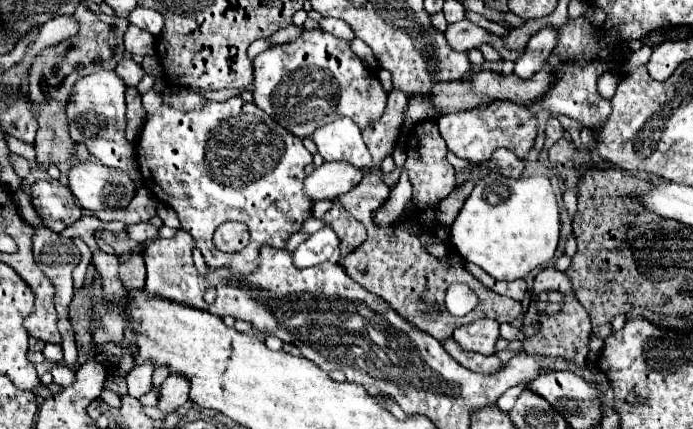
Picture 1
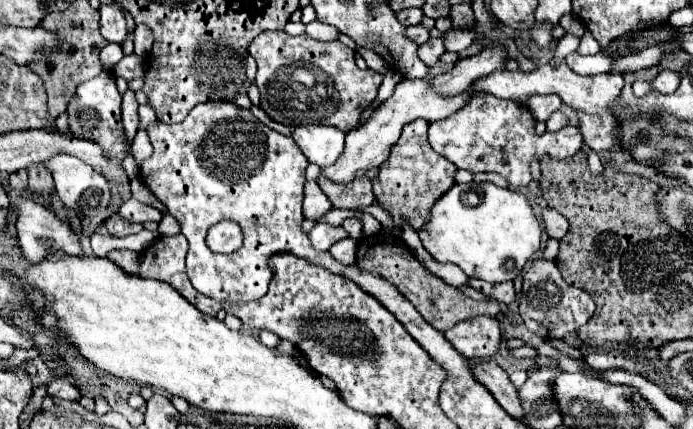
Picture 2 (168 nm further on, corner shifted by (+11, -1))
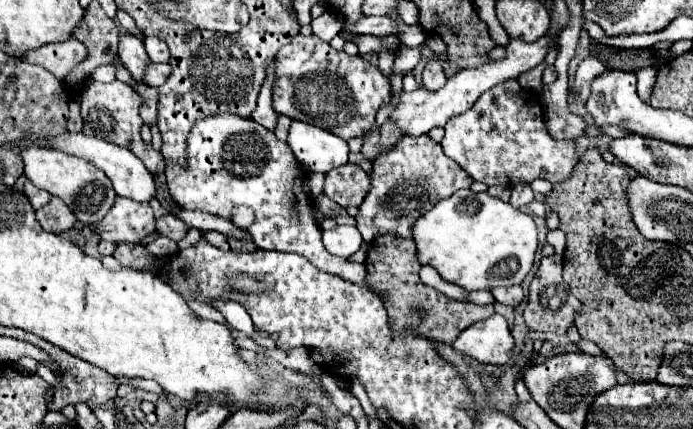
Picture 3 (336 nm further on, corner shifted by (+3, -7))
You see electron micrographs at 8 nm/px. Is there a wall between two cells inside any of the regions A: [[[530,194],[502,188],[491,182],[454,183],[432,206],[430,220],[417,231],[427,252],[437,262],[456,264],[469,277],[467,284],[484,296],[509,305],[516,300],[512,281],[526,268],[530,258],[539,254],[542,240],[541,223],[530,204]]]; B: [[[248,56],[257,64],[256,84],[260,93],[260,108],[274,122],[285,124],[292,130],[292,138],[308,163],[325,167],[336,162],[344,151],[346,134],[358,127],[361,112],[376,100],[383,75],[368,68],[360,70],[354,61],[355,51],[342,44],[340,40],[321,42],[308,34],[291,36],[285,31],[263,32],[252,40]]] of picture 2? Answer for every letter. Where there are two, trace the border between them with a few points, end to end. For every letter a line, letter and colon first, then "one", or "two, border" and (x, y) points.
A: two, border (469, 277), (476, 277), (490, 283), (511, 281)
B: two, border (292, 129), (299, 125), (320, 123), (334, 125), (346, 133)

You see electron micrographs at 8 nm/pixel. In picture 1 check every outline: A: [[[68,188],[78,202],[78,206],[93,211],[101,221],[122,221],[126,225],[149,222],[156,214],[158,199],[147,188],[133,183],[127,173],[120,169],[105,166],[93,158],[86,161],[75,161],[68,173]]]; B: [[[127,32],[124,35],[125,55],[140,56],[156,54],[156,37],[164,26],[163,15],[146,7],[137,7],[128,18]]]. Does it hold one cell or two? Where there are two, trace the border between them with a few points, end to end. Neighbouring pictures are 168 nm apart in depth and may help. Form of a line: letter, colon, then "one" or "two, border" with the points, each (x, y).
A: two, border (137, 188), (125, 206), (101, 209), (94, 212)
B: two, border (130, 24), (132, 23), (142, 28), (155, 38)

